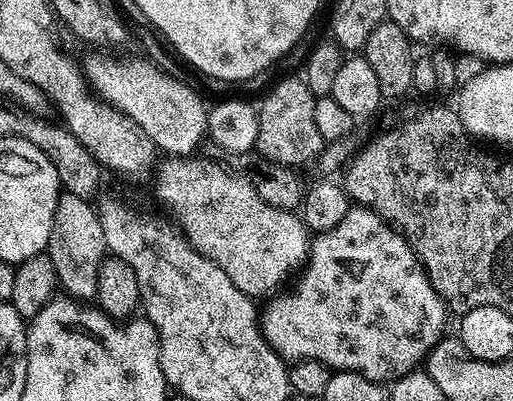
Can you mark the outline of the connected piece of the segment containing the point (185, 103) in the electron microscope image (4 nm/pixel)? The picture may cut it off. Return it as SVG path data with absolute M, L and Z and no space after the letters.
M110 59L94 60L90 70L91 86L105 102L111 103L138 125L142 125L146 137L150 137L150 141L165 156L195 156L196 146L205 142L208 134L209 108L204 107L199 93L190 84L159 71L155 62L140 59L134 59L131 63L114 63Z

